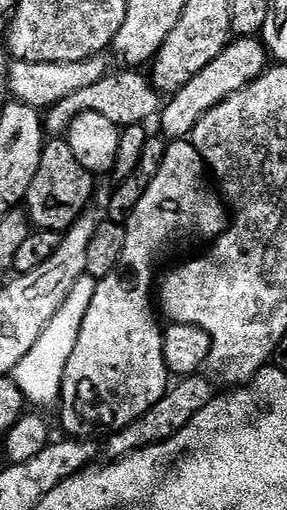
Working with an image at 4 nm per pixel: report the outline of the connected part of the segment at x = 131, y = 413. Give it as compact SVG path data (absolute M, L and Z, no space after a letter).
M173 140L166 145L163 164L159 168L159 172L153 177L151 184L143 192L139 204L135 204L135 208L131 211L127 221L124 223L125 243L123 244L123 256L119 260L117 267L115 267L107 277L98 281L97 287L95 288L95 296L91 296L91 308L87 308L87 316L83 316L83 328L79 328L79 340L75 340L75 352L71 352L71 360L67 360L67 368L65 369L63 384L61 385L59 411L61 410L61 426L65 429L64 433L68 435L68 437L80 438L82 440L97 440L102 436L115 434L117 431L133 424L135 420L139 420L149 409L155 408L155 404L158 404L159 400L163 400L165 394L170 391L171 375L165 363L165 357L163 356L163 340L165 339L163 326L162 323L159 324L153 319L153 310L155 314L155 278L153 282L153 273L157 270L157 261L164 256L165 249L167 249L172 242L177 242L180 238L189 237L216 240L219 235L228 230L231 221L230 211L227 209L222 195L218 193L216 189L213 191L212 188L209 187L209 182L211 183L211 178L207 173L205 161L201 158L201 153L194 148L192 141Z

